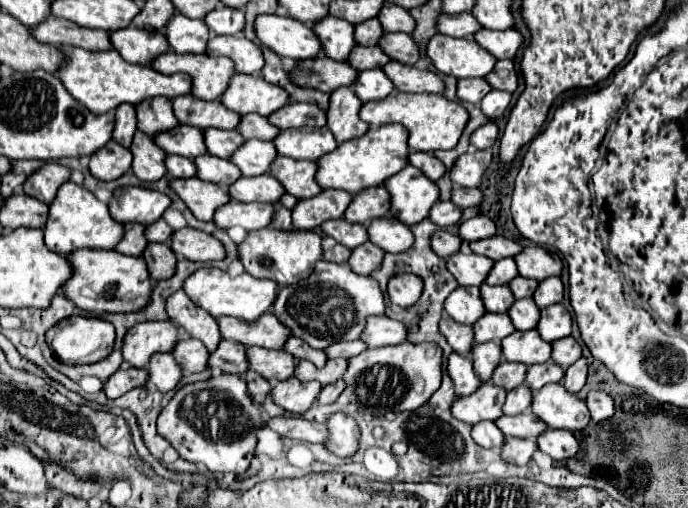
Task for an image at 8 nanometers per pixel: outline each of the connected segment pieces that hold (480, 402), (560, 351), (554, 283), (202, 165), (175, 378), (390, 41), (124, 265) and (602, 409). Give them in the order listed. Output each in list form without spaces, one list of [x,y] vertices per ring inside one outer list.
[[[481,382],[481,386],[469,396],[455,396],[451,402],[451,414],[467,424],[475,424],[481,420],[499,418],[501,406],[505,402],[505,390],[491,382]]]
[[[573,336],[555,340],[553,344],[553,352],[551,352],[551,360],[563,368],[571,366],[571,362],[575,362],[581,356],[581,346],[577,344],[577,340]]]
[[[549,276],[543,282],[539,282],[539,288],[533,294],[533,300],[539,308],[561,302],[563,300],[563,284],[559,276]]]
[[[201,154],[197,158],[193,158],[193,164],[197,168],[197,178],[213,182],[213,184],[231,184],[239,174],[239,168],[233,166],[229,160],[223,158],[215,158],[211,154]]]
[[[169,352],[153,354],[149,364],[147,364],[147,372],[149,372],[147,384],[153,384],[159,392],[173,390],[181,378],[181,374],[183,374]]]
[[[383,32],[383,36],[379,38],[379,48],[391,58],[397,60],[401,64],[415,64],[419,60],[419,50],[415,46],[415,42],[409,38],[409,34],[405,32]]]
[[[75,250],[65,256],[71,264],[71,278],[61,286],[61,292],[79,310],[99,314],[99,312],[131,312],[139,310],[151,294],[151,278],[141,258],[123,256],[115,250]]]
[[[591,390],[587,394],[587,408],[591,412],[591,418],[595,422],[601,422],[601,420],[607,420],[609,416],[613,416],[615,408],[613,408],[613,398],[603,392],[603,390]]]

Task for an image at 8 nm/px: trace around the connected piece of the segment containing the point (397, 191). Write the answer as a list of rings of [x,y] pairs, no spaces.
[[[405,166],[397,174],[389,176],[383,186],[389,192],[389,214],[407,226],[427,218],[429,208],[439,200],[435,182],[415,166]]]

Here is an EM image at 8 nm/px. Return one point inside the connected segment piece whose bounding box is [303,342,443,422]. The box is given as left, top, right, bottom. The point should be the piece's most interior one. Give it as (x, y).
(413, 369)

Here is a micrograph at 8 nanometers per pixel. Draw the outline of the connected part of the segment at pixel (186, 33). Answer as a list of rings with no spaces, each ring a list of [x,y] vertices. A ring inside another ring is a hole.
[[[175,12],[165,26],[165,38],[179,54],[203,54],[209,40],[209,28],[203,20],[183,18],[183,14]]]

